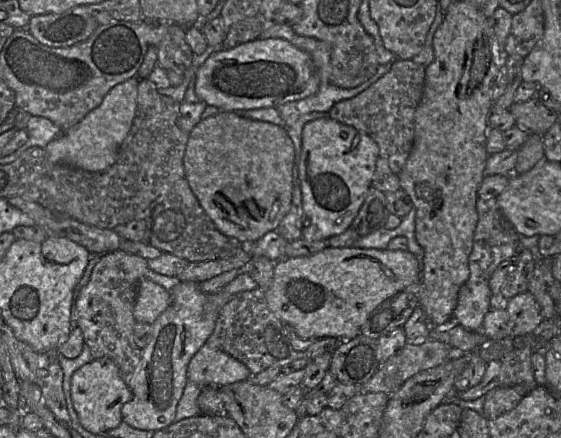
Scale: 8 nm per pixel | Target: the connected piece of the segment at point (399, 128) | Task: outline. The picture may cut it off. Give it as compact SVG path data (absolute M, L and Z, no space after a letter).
M395 59L387 73L358 95L336 103L327 116L339 123L351 126L371 137L379 148L379 157L385 159L396 175L404 167L414 142L415 111L420 103L425 81L425 67L414 63L412 59Z

